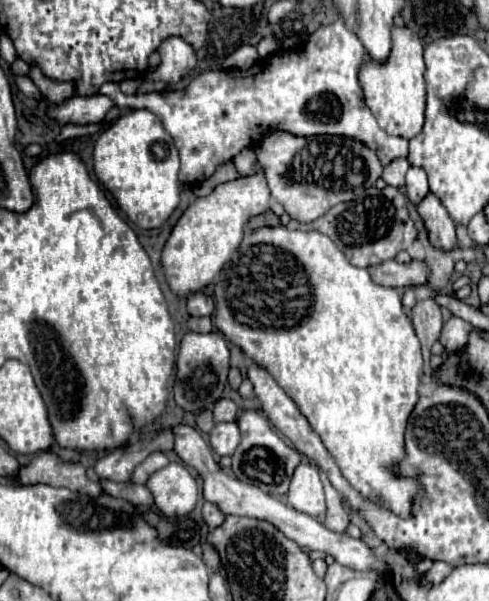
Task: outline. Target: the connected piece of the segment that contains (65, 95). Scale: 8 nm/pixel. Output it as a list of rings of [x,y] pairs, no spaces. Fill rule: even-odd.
[[[38,66],[30,68],[30,78],[32,82],[38,86],[38,90],[42,92],[42,96],[54,104],[68,100],[70,96],[74,96],[74,86],[70,82],[52,82],[48,80]]]

